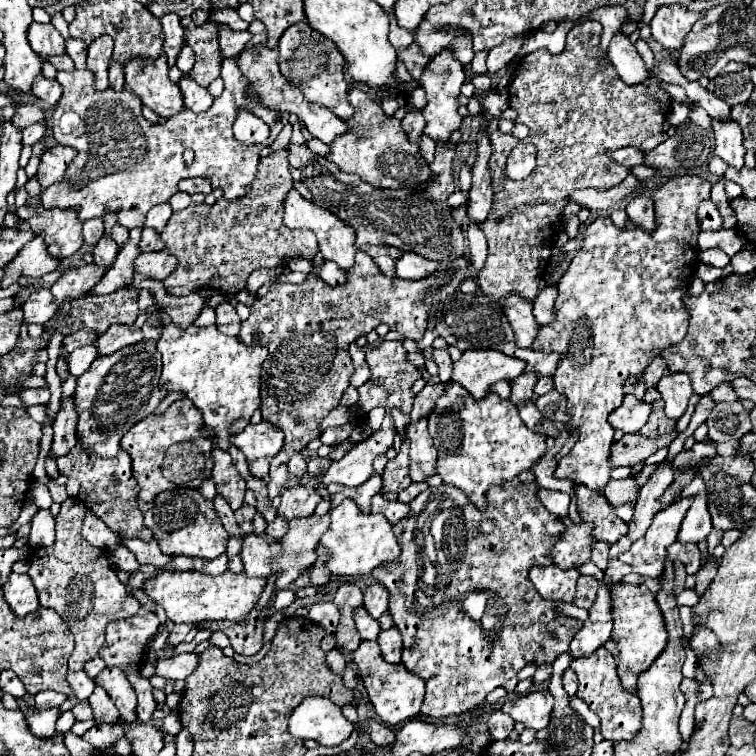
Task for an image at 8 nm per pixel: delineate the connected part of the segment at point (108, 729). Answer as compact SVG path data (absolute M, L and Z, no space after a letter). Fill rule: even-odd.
M97 724L97 726L93 726L91 730L87 730L85 734L83 734L83 738L87 740L87 742L91 742L95 748L99 748L99 750L103 750L103 748L107 748L107 746L113 746L113 742L117 740L117 738L121 738L125 732L123 732L123 728L121 728L121 724Z

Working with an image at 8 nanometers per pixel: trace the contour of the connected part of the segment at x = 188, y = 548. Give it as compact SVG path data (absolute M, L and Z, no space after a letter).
M175 488L161 492L153 500L153 508L145 512L145 526L153 532L153 538L159 542L161 552L169 556L199 556L213 560L227 548L229 534L217 518L213 502L193 488Z

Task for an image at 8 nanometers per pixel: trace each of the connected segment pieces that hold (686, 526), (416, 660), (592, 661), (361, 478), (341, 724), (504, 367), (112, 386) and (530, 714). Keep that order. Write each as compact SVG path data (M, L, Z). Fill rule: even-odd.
M696 475L694 478L695 482L683 492L683 494L691 494L693 492L693 504L681 524L681 530L677 534L677 542L701 542L709 536L711 532L711 518L709 518L709 512L707 512L707 491L705 484L701 476Z
M517 478L491 486L487 492L487 510L479 510L469 504L461 490L441 484L439 488L427 488L421 492L409 504L409 516L393 526L393 534L401 546L401 556L373 568L371 576L389 590L389 612L403 634L403 666L421 676L427 684L425 700L421 704L421 716L425 718L445 718L477 708L491 690L517 676L527 662L553 662L555 656L567 652L573 634L583 624L581 620L559 616L553 610L553 604L541 598L529 580L531 566L551 562L549 550L565 528L557 516L545 512L545 506L537 500L537 488L537 484L525 486ZM433 560L441 560L441 564L437 564L437 568L441 568L441 584L433 584L433 572L437 572ZM517 572L521 576L525 574L525 580L517 580ZM473 590L488 593L485 613L499 618L493 630L483 630L477 620L459 610L459 602Z
M597 648L589 656L577 656L571 660L571 668L579 678L579 690L577 696L601 718L601 736L609 742L619 742L619 740L629 740L637 728L641 728L641 702L637 696L629 694L615 668L615 660L607 648Z
M385 414L383 426L373 432L367 440L351 448L341 460L331 460L329 468L323 474L311 476L305 472L299 478L299 486L305 488L317 488L317 486L327 486L331 482L341 482L345 486L359 486L363 484L369 476L373 476L373 458L377 454L385 454L387 448L393 444L393 418L391 414Z
M309 696L289 716L289 734L301 740L315 740L323 746L337 746L349 738L353 724L329 698Z
M465 350L453 366L451 380L459 382L473 398L483 398L487 388L499 380L515 380L525 368L523 360L497 350Z
M141 340L133 346L125 346L109 356L99 356L93 360L91 368L77 378L77 388L73 394L73 404L77 410L77 440L81 442L83 452L95 454L101 458L113 458L121 446L119 440L133 428L139 420L147 418L149 414L155 412L159 402L165 398L165 386L159 384L161 378L161 354L155 348L155 340Z
M529 692L513 702L505 702L501 706L505 714L509 714L515 722L521 722L525 728L541 730L549 724L549 716L553 710L553 696L545 692Z

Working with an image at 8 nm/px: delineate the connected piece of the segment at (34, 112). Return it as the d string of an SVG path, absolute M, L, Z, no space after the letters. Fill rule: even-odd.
M21 104L19 110L13 116L13 124L17 124L19 128L25 128L33 122L43 122L43 110L37 104Z

